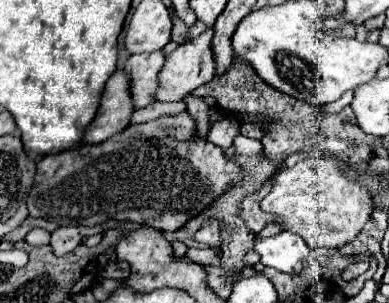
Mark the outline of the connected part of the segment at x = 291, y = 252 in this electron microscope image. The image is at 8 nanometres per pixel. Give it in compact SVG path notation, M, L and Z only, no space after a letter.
M282 231L277 236L255 240L255 252L259 252L265 266L285 274L299 274L307 262L309 246L301 238Z

